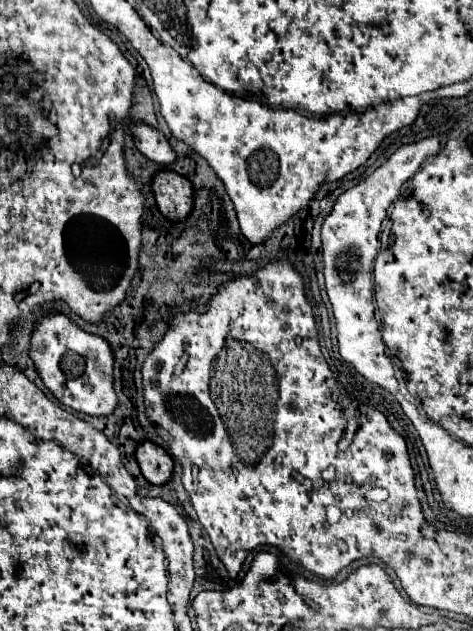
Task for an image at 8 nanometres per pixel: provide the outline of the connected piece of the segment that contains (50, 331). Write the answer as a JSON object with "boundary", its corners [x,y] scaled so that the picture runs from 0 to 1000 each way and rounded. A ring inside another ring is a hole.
{"boundary":[[[97,501],[89,504],[68,526],[63,567],[76,577],[85,599],[97,615],[144,647],[178,653],[186,659],[233,659],[249,631],[241,621],[241,567],[228,542],[211,532],[195,532],[152,513],[140,501]]]}

